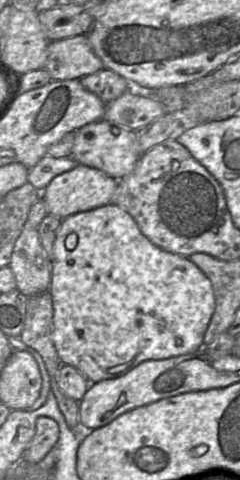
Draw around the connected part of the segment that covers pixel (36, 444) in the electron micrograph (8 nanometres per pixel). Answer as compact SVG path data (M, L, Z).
M46 416L36 421L36 432L23 452L22 459L29 463L38 463L50 452L59 439L58 423Z

